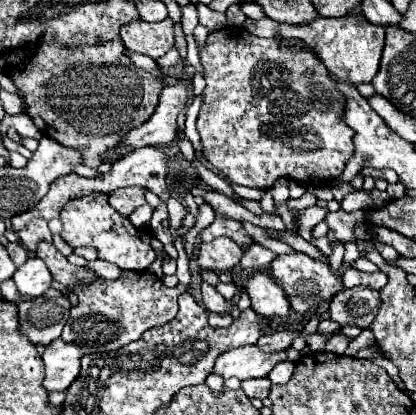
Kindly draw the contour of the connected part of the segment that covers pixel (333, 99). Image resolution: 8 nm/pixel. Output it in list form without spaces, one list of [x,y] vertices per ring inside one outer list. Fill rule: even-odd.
[[[224,27],[208,35],[204,53],[200,51],[200,63],[206,87],[196,127],[208,163],[232,183],[252,189],[268,189],[280,177],[302,183],[314,177],[326,183],[344,171],[346,161],[354,153],[354,131],[342,121],[344,97],[328,77],[328,69],[312,53],[280,49],[274,39],[254,37],[242,27]]]

